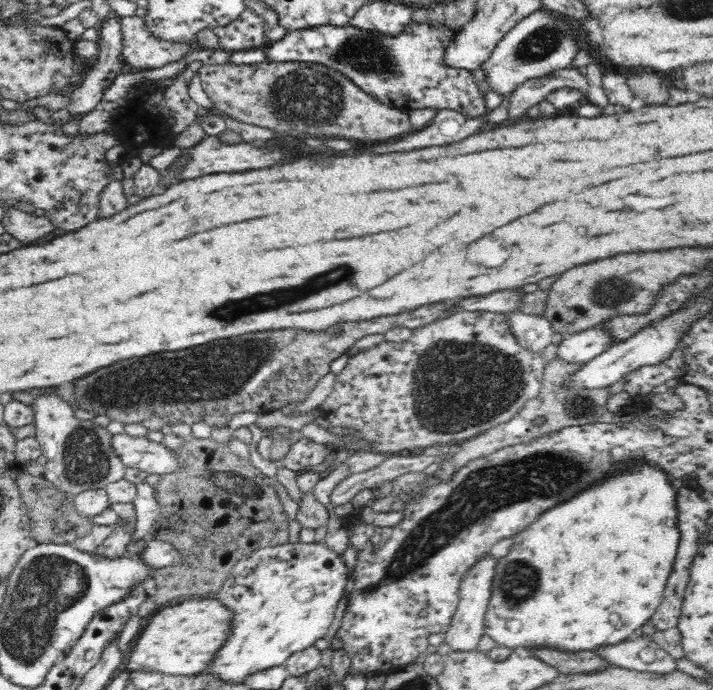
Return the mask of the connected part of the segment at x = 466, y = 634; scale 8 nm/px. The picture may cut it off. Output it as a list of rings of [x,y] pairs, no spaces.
[[[489,553],[482,557],[462,579],[459,588],[459,603],[455,610],[452,622],[445,632],[445,642],[451,646],[451,650],[474,650],[480,638],[485,634],[485,614],[491,599],[492,583],[497,567],[498,559]]]

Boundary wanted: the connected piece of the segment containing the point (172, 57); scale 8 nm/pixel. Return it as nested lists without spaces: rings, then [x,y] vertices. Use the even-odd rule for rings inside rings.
[[[136,15],[120,17],[123,37],[122,58],[137,69],[160,68],[168,62],[180,60],[188,52],[201,49],[189,44],[173,44],[155,40],[146,29],[144,21]]]

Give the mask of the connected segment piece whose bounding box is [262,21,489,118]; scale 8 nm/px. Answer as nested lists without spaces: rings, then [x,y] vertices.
[[[412,21],[404,32],[396,38],[391,38],[376,31],[354,28],[350,24],[343,27],[326,25],[288,31],[281,40],[270,43],[262,49],[268,62],[316,62],[329,66],[332,70],[345,74],[356,86],[360,86],[368,94],[373,94],[380,102],[405,113],[418,108],[438,108],[438,110],[455,110],[470,118],[484,116],[489,111],[486,110],[484,97],[472,77],[472,71],[454,69],[444,65],[442,61],[444,50],[455,38],[455,32],[447,32],[442,26],[434,27],[428,23],[418,24]]]

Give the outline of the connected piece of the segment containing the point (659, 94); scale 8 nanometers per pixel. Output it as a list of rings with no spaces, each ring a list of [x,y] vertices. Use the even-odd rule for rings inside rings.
[[[647,72],[626,77],[627,85],[634,96],[641,98],[646,104],[666,104],[668,102],[669,85],[663,76]]]

